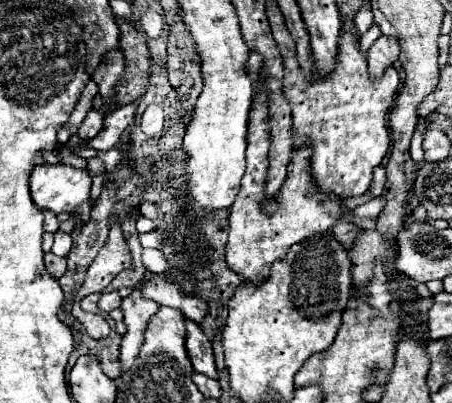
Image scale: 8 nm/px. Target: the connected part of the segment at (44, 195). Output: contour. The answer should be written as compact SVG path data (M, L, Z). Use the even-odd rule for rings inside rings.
M37 164L29 176L29 190L31 190L31 198L37 204L37 208L41 210L47 208L55 214L81 210L83 222L89 220L89 212L91 212L89 188L91 188L91 176L85 170L79 170L67 164Z

